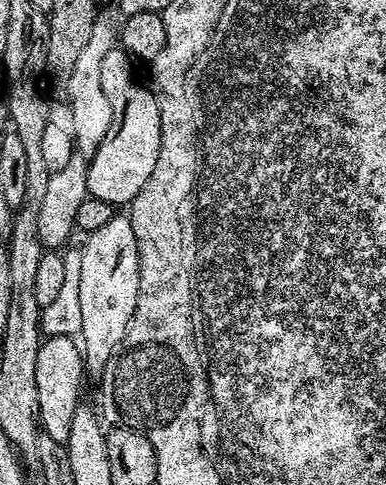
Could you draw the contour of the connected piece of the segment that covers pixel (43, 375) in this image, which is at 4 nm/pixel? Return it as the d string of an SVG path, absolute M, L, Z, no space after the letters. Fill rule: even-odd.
M47 336L38 345L36 354L36 398L38 399L38 423L41 431L48 438L56 438L56 442L65 444L68 430L72 430L72 414L76 414L76 406L80 402L80 386L84 377L84 357L81 347L69 336Z

